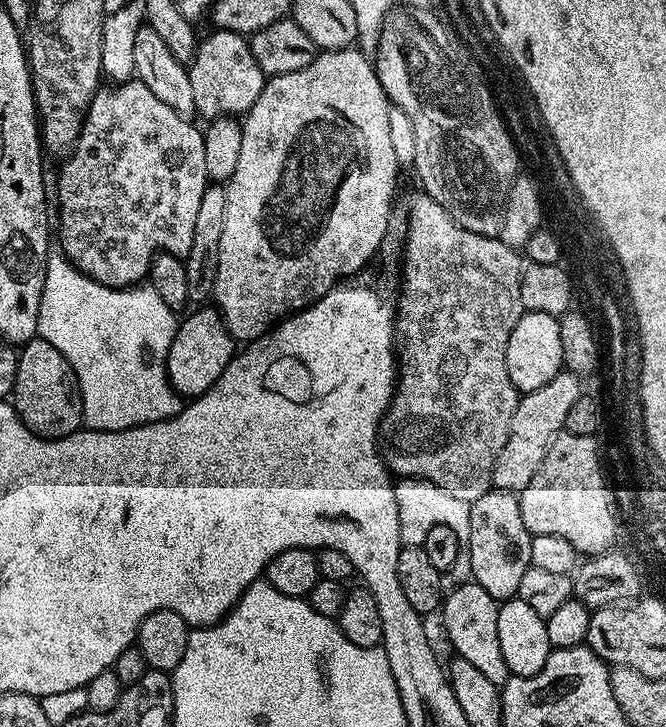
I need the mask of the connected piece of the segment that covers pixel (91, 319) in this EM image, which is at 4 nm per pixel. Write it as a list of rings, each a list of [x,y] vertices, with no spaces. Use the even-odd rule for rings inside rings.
[[[62,254],[49,255],[42,302],[38,310],[39,339],[50,342],[70,362],[80,383],[84,424],[98,432],[117,432],[139,424],[169,420],[180,413],[182,397],[168,383],[166,357],[176,333],[177,313],[151,286],[111,288],[83,276]]]

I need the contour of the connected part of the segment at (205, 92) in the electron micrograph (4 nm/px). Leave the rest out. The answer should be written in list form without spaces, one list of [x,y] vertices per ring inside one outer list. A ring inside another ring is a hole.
[[[212,30],[196,46],[196,57],[187,65],[190,90],[194,90],[195,115],[205,121],[243,117],[258,102],[266,83],[264,71],[252,53],[252,45],[237,32]]]

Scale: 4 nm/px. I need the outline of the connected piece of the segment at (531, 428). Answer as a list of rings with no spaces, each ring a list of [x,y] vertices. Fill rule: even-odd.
[[[561,370],[546,386],[533,392],[525,392],[519,397],[512,421],[508,427],[506,446],[502,446],[502,454],[494,462],[492,471],[492,488],[501,492],[519,494],[526,486],[530,486],[530,478],[538,474],[538,466],[548,453],[552,439],[560,435],[566,414],[570,406],[582,394],[581,377],[572,375],[567,370]]]

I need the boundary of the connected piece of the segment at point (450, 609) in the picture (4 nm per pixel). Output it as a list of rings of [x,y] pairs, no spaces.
[[[475,582],[460,584],[449,591],[442,601],[444,612],[444,632],[452,643],[452,652],[466,658],[479,672],[490,678],[497,686],[502,686],[510,675],[506,658],[502,658],[502,645],[498,643],[498,610],[500,604],[482,586]]]

